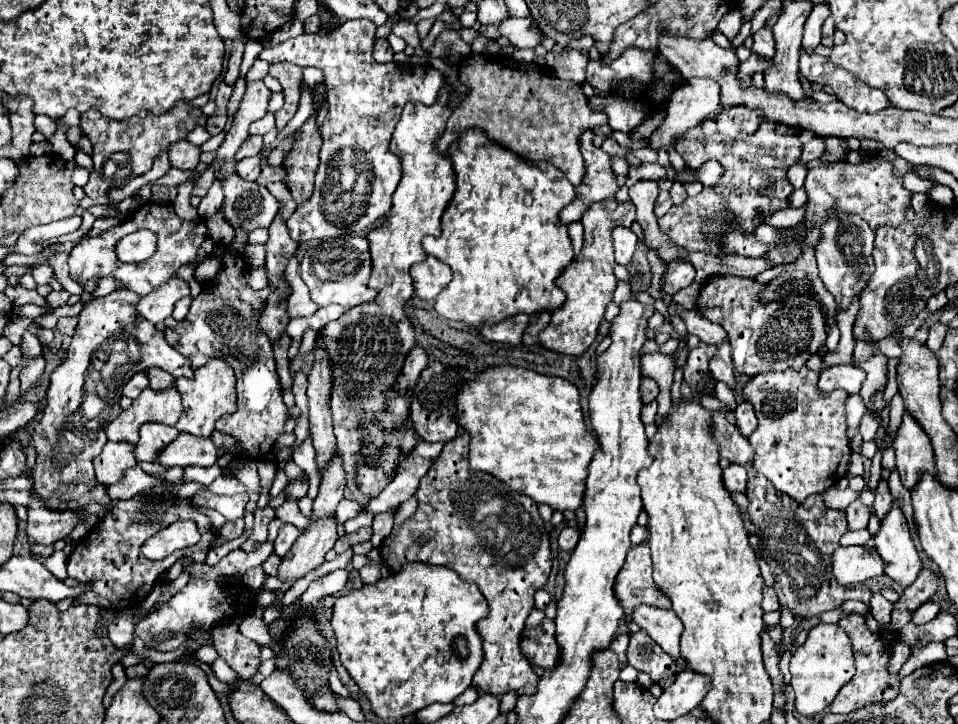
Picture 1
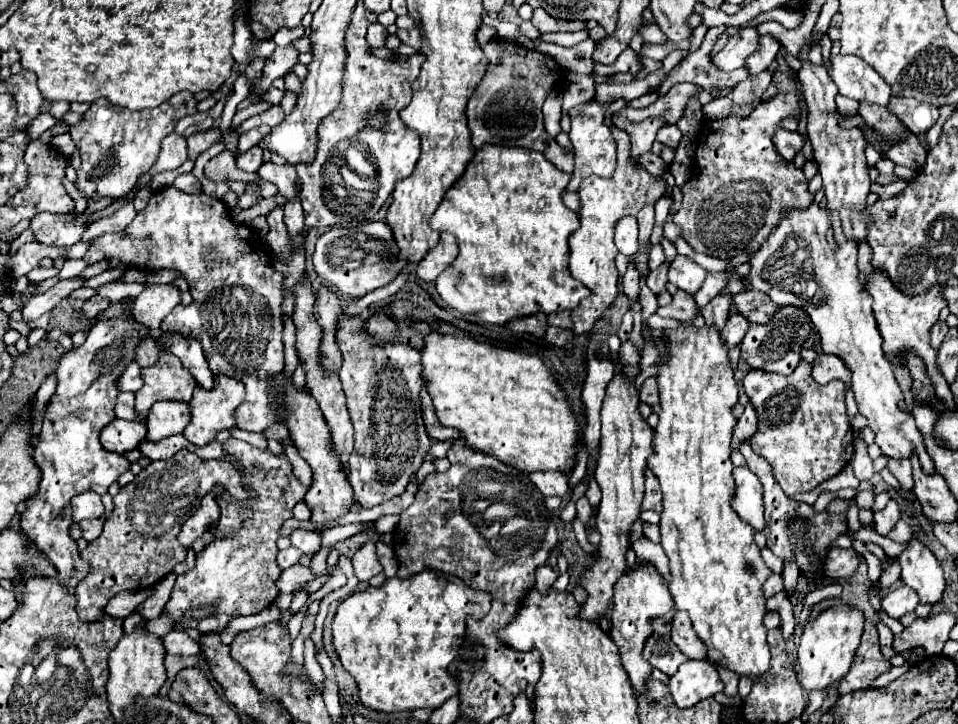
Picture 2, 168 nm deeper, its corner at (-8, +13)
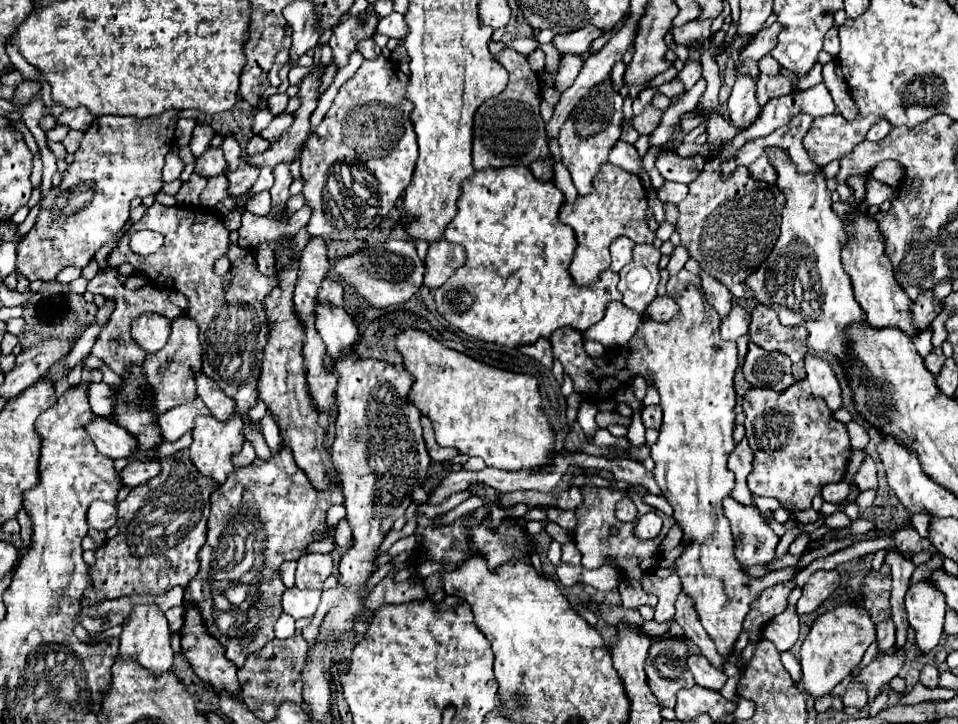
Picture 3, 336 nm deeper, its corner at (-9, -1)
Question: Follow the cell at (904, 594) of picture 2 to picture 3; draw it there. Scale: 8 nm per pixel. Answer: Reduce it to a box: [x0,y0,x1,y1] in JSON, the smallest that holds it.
[877,620,895,652]

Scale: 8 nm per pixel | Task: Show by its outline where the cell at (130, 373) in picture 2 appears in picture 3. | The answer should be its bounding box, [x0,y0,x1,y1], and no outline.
[89,382,117,416]

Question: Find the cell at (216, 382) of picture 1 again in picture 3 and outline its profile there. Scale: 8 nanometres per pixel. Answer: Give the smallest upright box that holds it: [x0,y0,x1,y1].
[191,414,245,484]

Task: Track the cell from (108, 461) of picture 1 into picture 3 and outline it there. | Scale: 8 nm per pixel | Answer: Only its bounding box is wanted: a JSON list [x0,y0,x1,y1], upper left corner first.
[87,418,137,458]

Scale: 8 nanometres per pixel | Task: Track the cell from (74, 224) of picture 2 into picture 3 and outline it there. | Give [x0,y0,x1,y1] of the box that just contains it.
[17,110,179,282]

